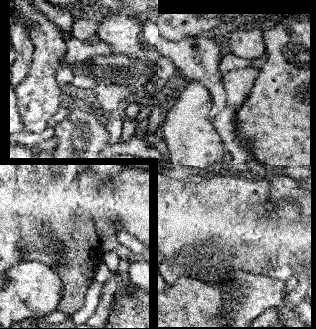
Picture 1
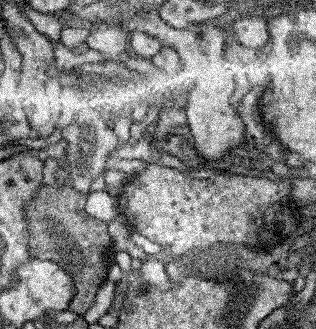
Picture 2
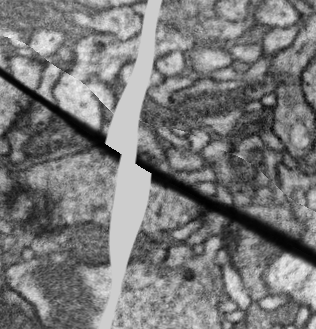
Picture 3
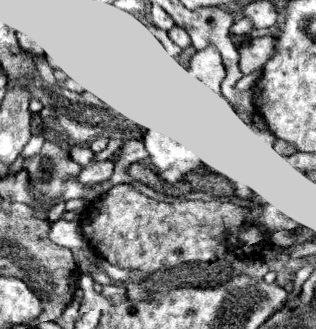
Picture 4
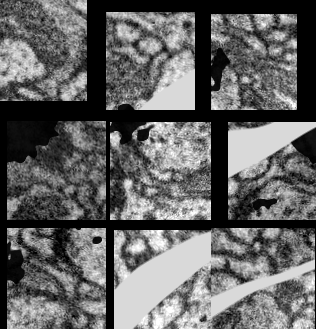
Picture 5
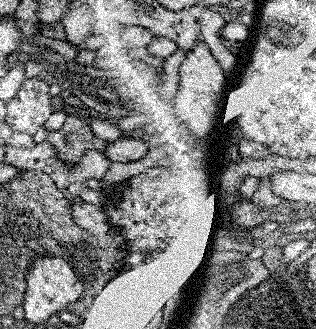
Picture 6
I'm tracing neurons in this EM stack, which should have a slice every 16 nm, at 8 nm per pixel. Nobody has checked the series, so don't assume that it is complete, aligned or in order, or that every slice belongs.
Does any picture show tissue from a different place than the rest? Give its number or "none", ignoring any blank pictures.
none

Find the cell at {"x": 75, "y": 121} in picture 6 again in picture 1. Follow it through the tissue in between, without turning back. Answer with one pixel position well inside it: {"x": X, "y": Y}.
{"x": 79, "y": 138}

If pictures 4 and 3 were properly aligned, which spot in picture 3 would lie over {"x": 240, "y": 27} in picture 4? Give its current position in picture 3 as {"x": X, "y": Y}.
{"x": 65, "y": 54}

